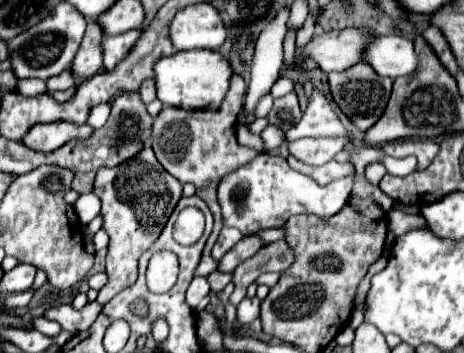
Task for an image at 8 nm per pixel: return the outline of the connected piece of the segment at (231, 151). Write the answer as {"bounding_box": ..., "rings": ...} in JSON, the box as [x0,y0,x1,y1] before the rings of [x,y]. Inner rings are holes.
{"bounding_box":[152,73,258,277],"rings":[[[234,73],[232,77],[234,77],[234,83],[230,83],[226,99],[222,101],[222,105],[218,109],[182,111],[176,107],[164,107],[152,123],[152,149],[154,149],[160,165],[170,175],[174,175],[182,185],[192,183],[196,187],[196,195],[210,207],[210,211],[214,215],[214,231],[210,233],[206,247],[202,251],[202,259],[196,267],[196,275],[202,275],[202,277],[210,275],[218,267],[218,263],[210,255],[212,245],[216,243],[220,229],[224,227],[222,211],[220,211],[220,203],[218,203],[218,193],[216,193],[218,183],[222,181],[224,175],[234,173],[238,167],[250,163],[258,155],[256,149],[242,147],[236,141],[236,117],[238,117],[240,109],[244,107],[246,83],[238,73]]]}

